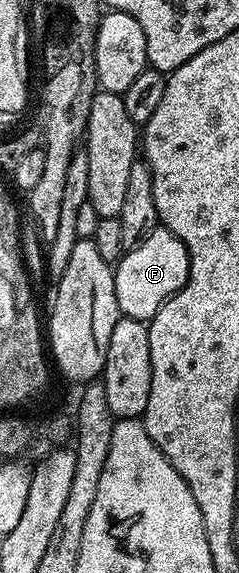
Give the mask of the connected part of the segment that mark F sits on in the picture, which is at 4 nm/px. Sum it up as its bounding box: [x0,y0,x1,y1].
[113,227,189,323]

